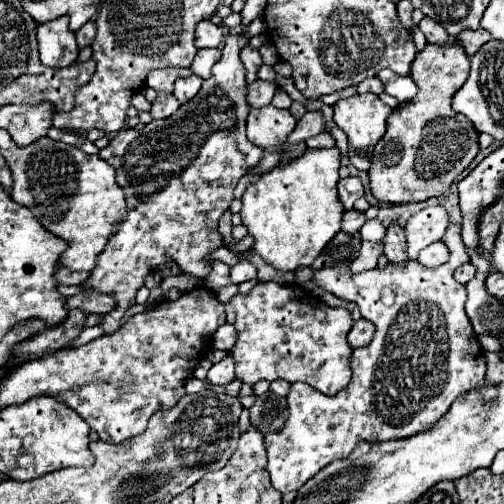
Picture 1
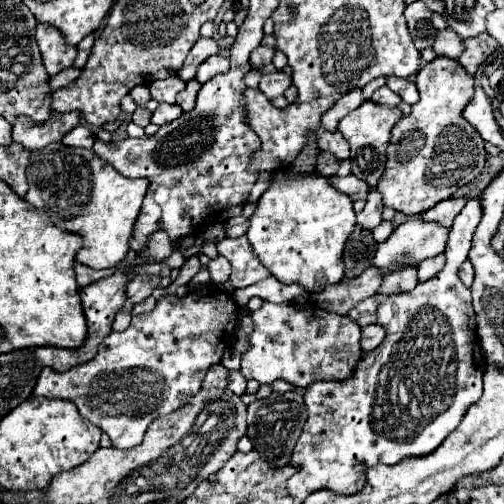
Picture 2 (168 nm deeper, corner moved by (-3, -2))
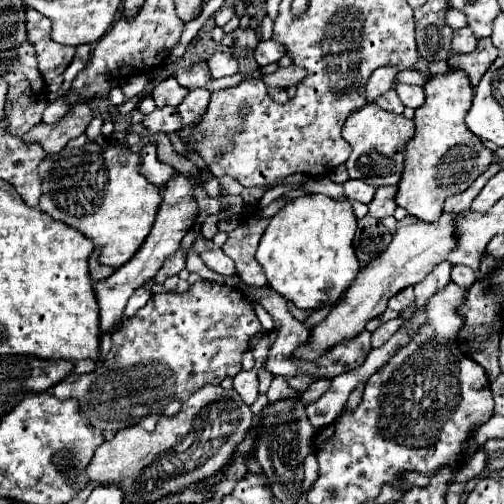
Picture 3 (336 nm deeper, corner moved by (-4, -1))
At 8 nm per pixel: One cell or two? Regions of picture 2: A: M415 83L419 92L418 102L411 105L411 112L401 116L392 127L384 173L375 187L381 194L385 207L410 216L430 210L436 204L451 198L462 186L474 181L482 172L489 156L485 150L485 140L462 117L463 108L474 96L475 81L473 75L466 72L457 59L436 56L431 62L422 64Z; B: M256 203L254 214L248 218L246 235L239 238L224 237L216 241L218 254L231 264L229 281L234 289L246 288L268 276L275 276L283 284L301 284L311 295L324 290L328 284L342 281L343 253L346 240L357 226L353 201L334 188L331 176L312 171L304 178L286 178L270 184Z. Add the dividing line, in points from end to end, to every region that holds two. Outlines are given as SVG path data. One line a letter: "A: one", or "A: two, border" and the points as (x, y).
A: one
B: two, border (245, 235), (252, 247), (253, 253), (271, 275)

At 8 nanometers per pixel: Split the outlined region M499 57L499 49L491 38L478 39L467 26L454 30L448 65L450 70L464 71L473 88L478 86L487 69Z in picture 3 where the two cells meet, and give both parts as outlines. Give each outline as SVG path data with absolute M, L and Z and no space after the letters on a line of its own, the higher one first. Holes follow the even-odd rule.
M467 26L463 29L454 30L450 54L471 53L477 48L477 42L478 38L475 36L474 31Z
M478 39L477 48L471 53L450 54L448 65L450 70L460 70L467 74L472 87L477 87L480 79L494 61L501 57L499 49L493 45L492 39Z

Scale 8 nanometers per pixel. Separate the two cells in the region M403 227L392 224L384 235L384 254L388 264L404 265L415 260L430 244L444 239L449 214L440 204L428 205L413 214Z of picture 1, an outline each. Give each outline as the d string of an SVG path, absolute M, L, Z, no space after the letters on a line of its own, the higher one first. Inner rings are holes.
M440 204L428 205L413 214L404 231L407 240L407 255L410 260L417 261L419 252L430 244L444 239L449 225L449 214Z
M397 224L389 225L384 235L384 254L387 256L388 264L404 265L410 261L403 227Z

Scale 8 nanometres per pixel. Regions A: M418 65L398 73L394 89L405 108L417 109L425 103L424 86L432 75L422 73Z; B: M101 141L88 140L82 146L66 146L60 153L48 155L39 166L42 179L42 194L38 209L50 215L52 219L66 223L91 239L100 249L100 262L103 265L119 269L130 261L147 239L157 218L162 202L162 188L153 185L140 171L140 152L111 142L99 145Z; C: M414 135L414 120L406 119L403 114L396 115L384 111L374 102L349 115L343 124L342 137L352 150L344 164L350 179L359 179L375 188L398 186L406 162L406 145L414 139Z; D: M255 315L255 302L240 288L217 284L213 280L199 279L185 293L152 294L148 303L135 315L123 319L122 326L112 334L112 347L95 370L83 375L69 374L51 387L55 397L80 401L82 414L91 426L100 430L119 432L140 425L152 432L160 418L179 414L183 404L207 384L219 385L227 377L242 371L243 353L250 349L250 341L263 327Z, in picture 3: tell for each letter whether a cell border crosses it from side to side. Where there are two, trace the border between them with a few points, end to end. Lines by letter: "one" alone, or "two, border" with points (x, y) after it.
A: two, border (394, 86), (397, 83), (403, 82), (423, 87)
B: one
C: one
D: one

